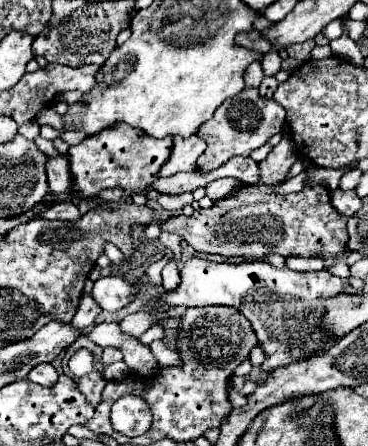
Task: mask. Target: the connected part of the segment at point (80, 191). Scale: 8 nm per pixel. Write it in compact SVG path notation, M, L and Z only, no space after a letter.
M112 127L100 135L86 137L82 143L68 149L72 175L72 191L80 199L92 199L102 189L122 187L124 191L142 191L158 177L158 169L166 163L172 151L172 139L136 139L132 127Z

